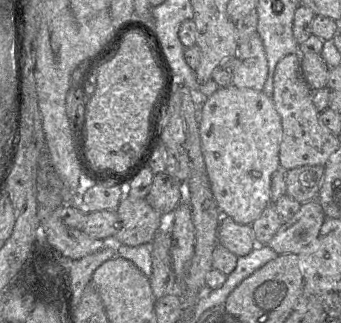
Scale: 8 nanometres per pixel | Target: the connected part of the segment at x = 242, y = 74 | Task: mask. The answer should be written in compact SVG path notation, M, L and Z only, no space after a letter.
M257 32L237 46L235 57L239 66L234 72L232 85L238 88L262 90L268 74L268 65L262 40Z

